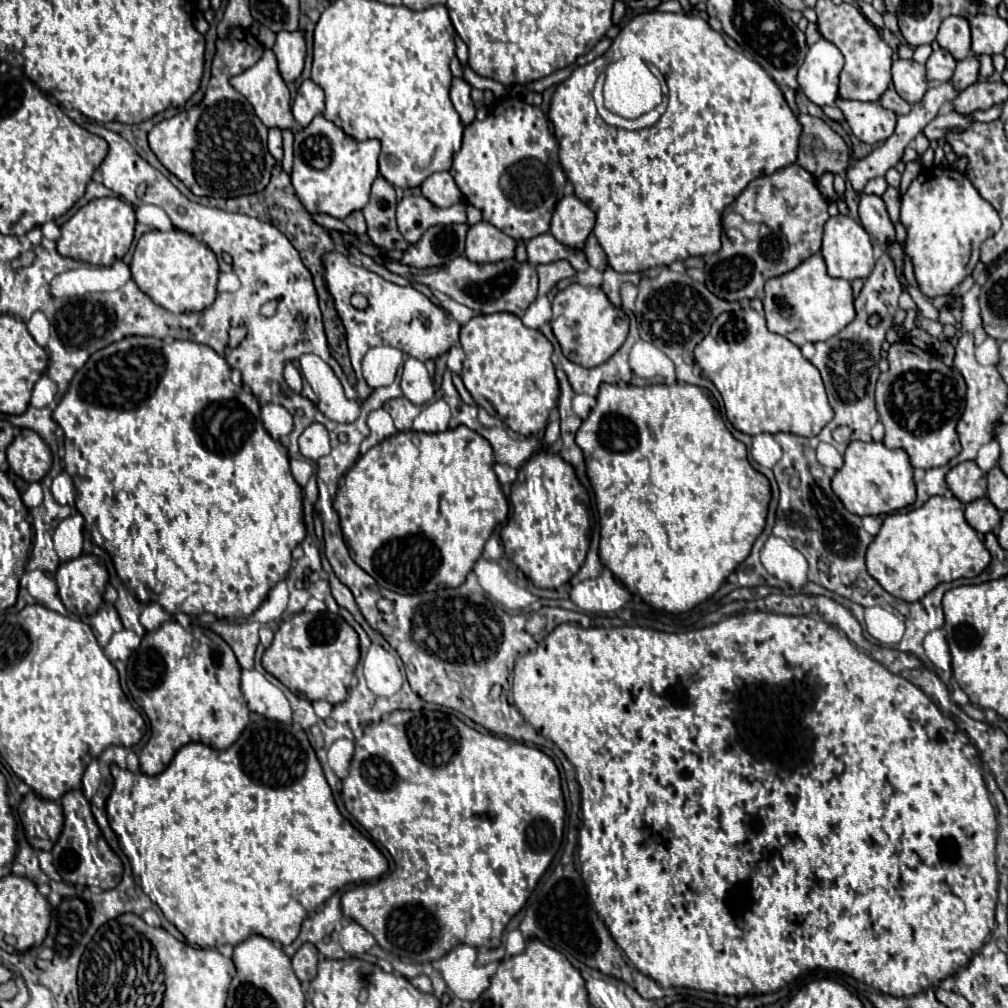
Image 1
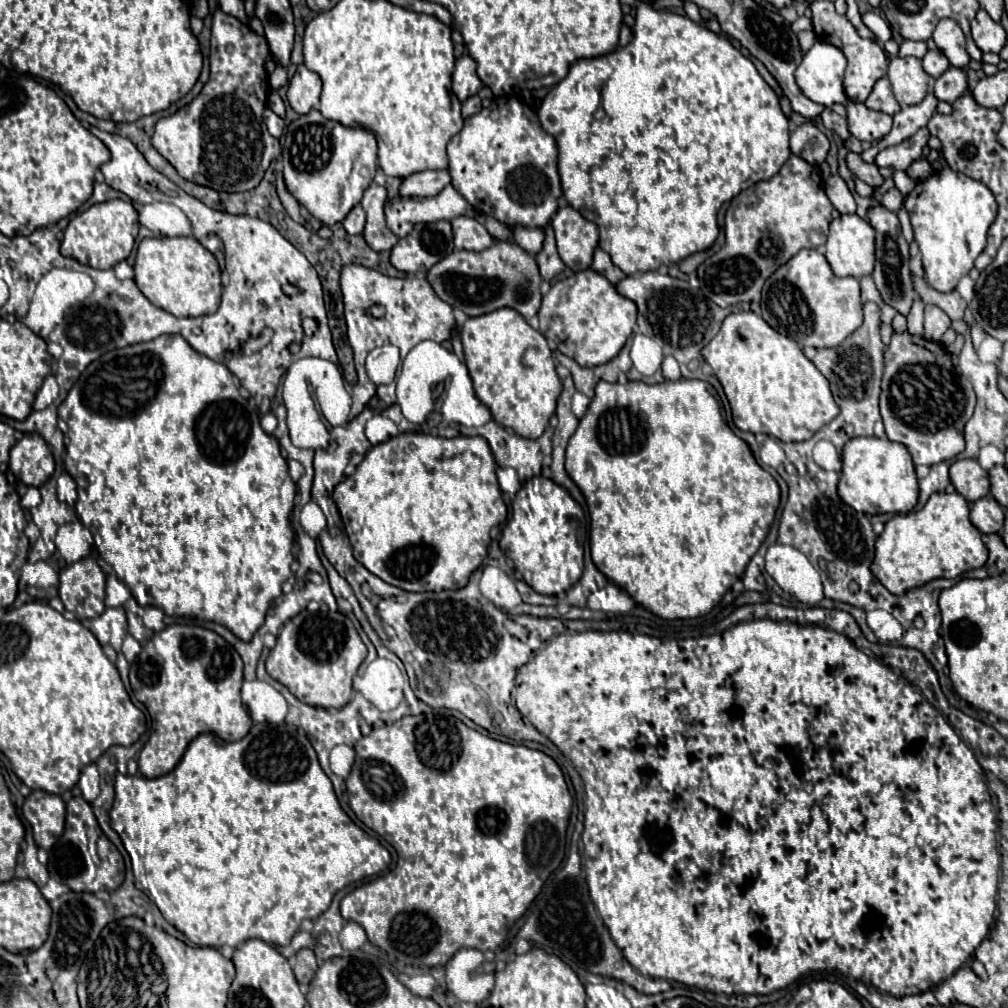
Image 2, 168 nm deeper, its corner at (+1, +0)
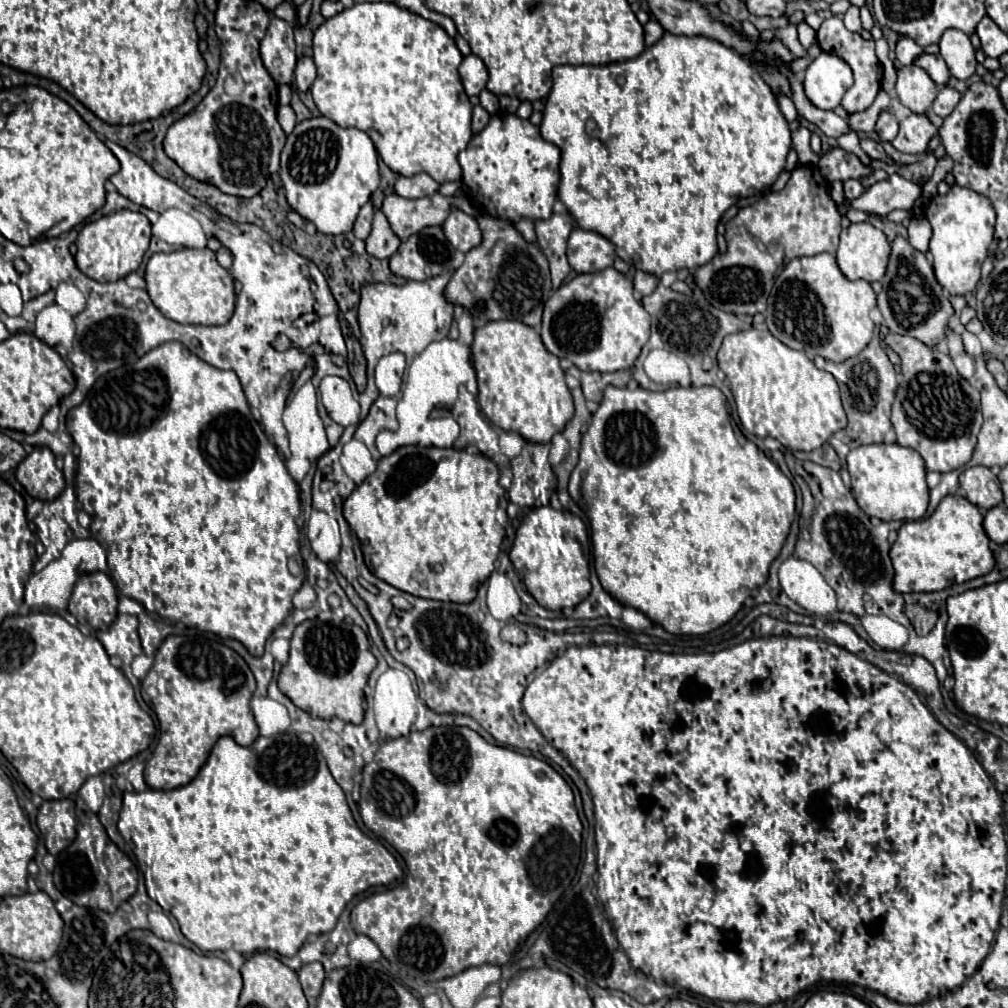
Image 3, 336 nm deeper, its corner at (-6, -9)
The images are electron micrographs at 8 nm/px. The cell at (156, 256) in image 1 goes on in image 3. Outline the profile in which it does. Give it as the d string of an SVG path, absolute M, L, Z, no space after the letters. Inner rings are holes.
M177 249L171 253L155 253L145 271L147 281L147 293L153 301L153 305L167 317L177 323L189 323L189 325L225 325L233 311L235 311L235 285L227 269L223 269L217 263L217 257L211 249Z

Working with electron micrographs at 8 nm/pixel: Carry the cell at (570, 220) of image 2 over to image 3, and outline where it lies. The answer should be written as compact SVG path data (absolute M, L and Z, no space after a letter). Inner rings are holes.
M573 229L567 243L567 259L577 273L595 273L613 265L615 245L599 233Z

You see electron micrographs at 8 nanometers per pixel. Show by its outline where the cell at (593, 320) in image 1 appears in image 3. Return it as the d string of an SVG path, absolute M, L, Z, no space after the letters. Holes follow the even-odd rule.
M613 267L577 275L545 303L541 339L549 353L573 361L581 371L631 369L649 339L651 317L633 295L633 279Z

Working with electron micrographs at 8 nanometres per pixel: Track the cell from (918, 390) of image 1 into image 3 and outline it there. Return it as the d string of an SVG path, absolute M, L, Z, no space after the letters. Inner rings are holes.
M891 333L885 337L885 343L899 353L903 369L903 381L897 389L897 399L891 413L897 443L919 451L925 459L927 471L947 473L963 467L973 455L983 423L979 391L957 373L947 353L923 347L917 339Z

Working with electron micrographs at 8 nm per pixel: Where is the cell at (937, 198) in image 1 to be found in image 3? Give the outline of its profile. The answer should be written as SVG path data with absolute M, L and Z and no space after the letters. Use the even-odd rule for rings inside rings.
M953 185L945 197L937 195L931 199L925 209L925 217L933 227L929 251L933 255L937 281L951 295L965 295L973 291L981 279L981 263L989 255L989 247L993 243L995 211L991 203L987 203L987 199L983 199L983 195L975 191Z

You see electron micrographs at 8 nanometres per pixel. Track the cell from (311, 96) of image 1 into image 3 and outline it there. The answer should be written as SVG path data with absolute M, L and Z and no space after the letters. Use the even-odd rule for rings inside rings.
M303 55L297 59L297 67L295 67L295 83L299 87L299 91L307 91L315 81L315 63L311 57Z

